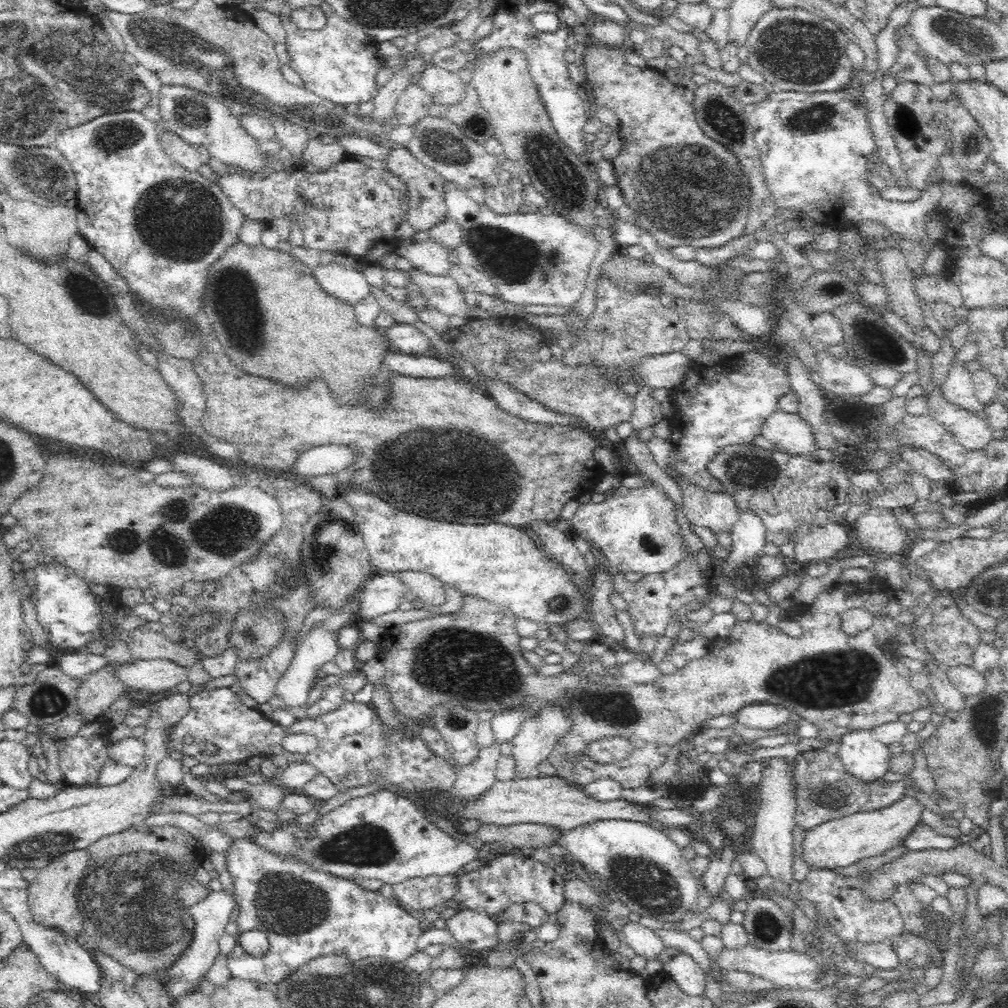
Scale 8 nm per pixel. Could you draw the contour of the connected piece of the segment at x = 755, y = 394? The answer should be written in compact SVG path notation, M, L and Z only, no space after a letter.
M753 350L711 367L705 366L700 361L686 374L683 384L672 389L670 401L673 410L676 410L678 422L671 426L669 440L672 446L671 462L668 466L686 475L686 478L694 481L702 489L708 489L714 493L723 492L722 485L707 471L706 465L721 448L753 443L754 438L761 434L764 421L774 411L778 411L780 398L788 390L790 390L788 373L786 373L786 362L782 353L771 358L760 351Z

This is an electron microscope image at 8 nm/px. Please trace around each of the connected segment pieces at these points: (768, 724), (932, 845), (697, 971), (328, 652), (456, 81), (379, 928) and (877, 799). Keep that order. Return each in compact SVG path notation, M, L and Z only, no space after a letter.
M752 703L748 706L742 707L738 712L735 712L732 716L736 718L736 723L749 727L751 729L771 730L774 728L780 728L787 725L790 722L791 711L789 708L784 708L782 705L768 704L768 703Z
M920 821L900 843L905 846L906 850L910 851L948 850L960 845L956 838L938 834L923 821Z
M680 951L663 964L664 973L668 973L678 986L692 996L705 995L706 975L702 968L685 951Z
M321 622L314 625L302 638L301 643L295 650L294 658L288 666L288 670L280 676L278 684L276 684L276 692L274 696L283 699L288 710L303 705L308 700L308 692L316 684L316 680L322 676L322 666L326 662L333 662L334 656L340 652L338 647L338 632L330 632L322 627Z
M426 66L416 77L417 83L428 93L432 102L450 106L464 98L466 84L454 74L454 71L444 70L438 66Z
M234 839L232 844L230 844L230 848L226 850L225 857L228 871L234 881L234 891L237 899L237 905L239 906L239 918L237 920L239 928L238 935L241 935L247 930L262 930L262 932L266 933L269 941L269 949L262 957L250 955L248 952L244 951L244 948L240 946L239 942L236 944L232 951L227 954L227 965L231 970L231 976L234 978L254 980L260 983L264 982L264 984L268 984L268 982L272 982L272 984L280 984L299 966L302 966L302 964L306 964L307 962L310 962L310 960L314 960L318 957L325 957L328 955L333 957L340 956L346 957L349 961L357 961L374 957L404 963L409 956L412 956L412 954L417 951L416 941L418 940L418 936L425 931L425 928L421 925L421 917L415 913L410 914L402 906L389 902L389 900L386 899L382 893L380 893L380 890L372 891L362 889L360 885L354 883L353 881L345 880L344 878L339 878L338 876L332 876L326 872L313 870L306 862L303 864L300 860L295 860L294 857L288 857L288 860L285 860L284 857L282 857L282 855L278 855L278 853L272 853L270 851L266 851L266 849L262 848L260 845L254 845L250 839Z
M825 750L800 754L789 762L793 767L793 780L797 789L797 810L794 820L803 833L829 820L887 808L898 803L909 792L905 780L876 780L872 784L863 783L845 770L838 755Z

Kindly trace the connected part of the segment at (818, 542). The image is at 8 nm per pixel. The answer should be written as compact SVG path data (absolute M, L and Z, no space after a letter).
M832 522L824 526L812 527L802 540L797 542L792 561L814 563L833 560L838 552L848 548L852 542L846 523Z

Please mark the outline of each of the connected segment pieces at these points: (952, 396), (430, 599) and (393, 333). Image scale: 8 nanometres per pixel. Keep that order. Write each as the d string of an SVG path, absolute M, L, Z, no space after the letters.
M953 359L945 375L946 378L940 390L948 402L969 411L983 410L985 406L975 396L975 387L971 377L973 374L964 367L964 363Z
M400 571L397 577L408 588L412 588L412 592L429 606L438 606L446 602L446 595L444 594L444 585L440 579L434 575L418 572L418 571Z
M393 324L383 330L390 343L390 348L402 354L424 355L428 354L430 341L412 324Z

